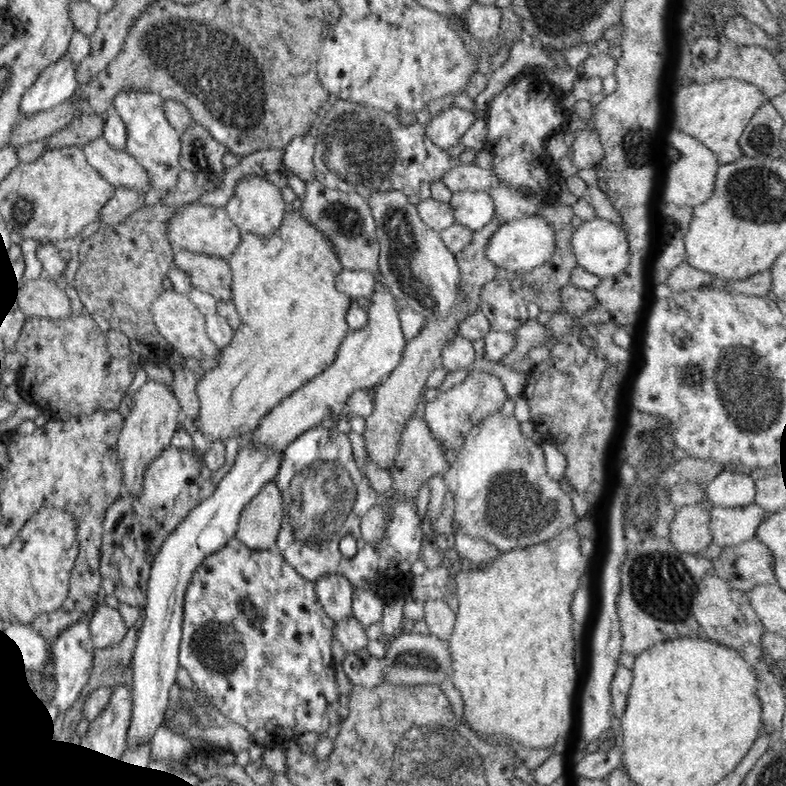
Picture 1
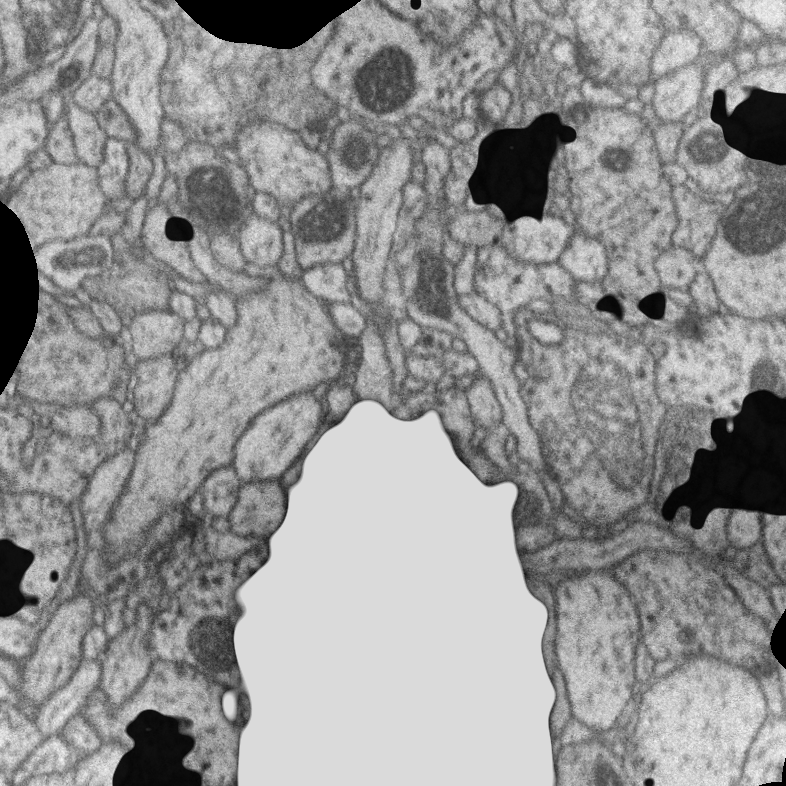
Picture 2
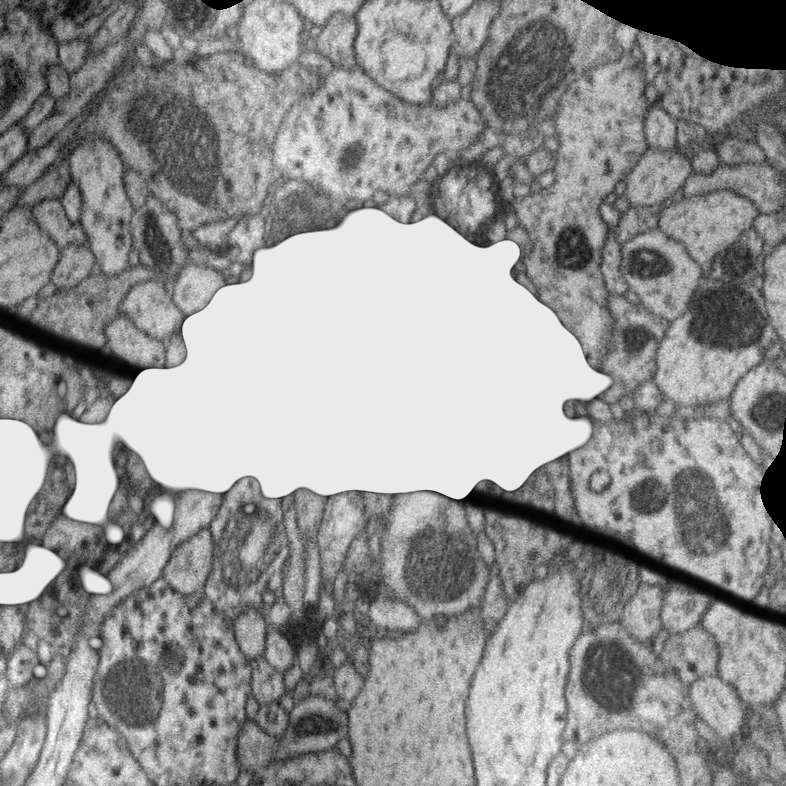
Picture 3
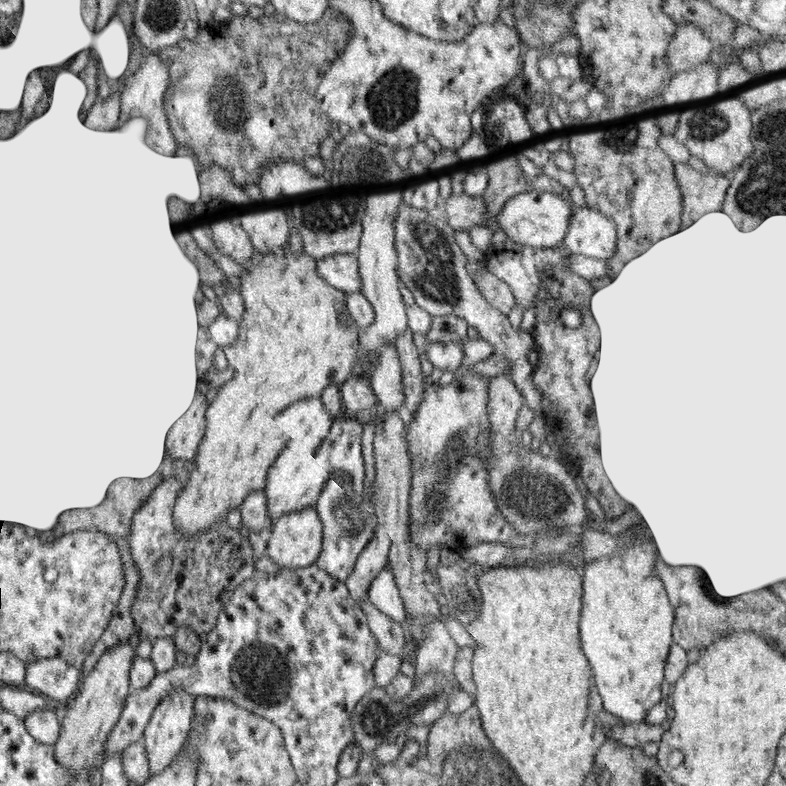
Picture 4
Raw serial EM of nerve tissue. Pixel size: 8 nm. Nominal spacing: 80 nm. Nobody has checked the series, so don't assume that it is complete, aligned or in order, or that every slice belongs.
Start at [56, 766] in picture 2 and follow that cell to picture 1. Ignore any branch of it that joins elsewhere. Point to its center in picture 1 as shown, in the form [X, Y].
[73, 650]

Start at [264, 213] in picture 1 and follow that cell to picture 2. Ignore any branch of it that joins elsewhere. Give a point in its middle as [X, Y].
[260, 241]

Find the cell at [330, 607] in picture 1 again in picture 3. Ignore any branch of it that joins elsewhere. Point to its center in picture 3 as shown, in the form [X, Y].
[249, 628]

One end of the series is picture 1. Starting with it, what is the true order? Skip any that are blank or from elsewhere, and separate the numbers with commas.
1, 3, 4, 2

